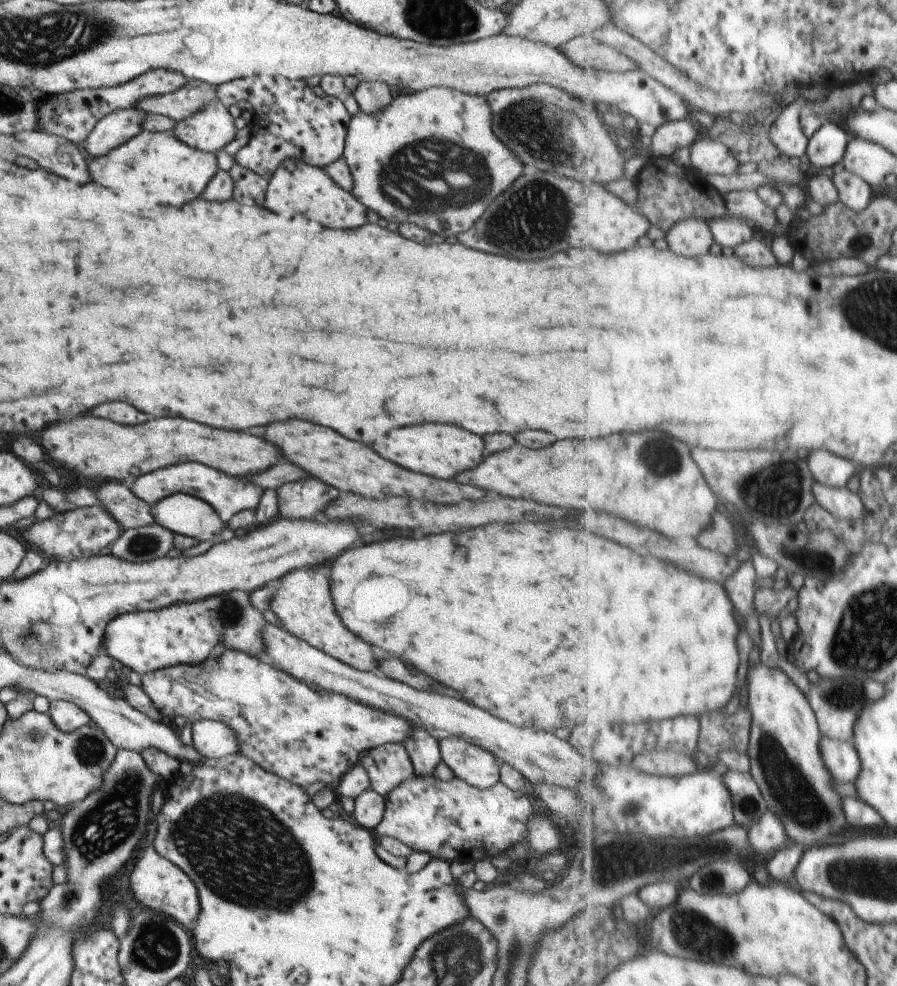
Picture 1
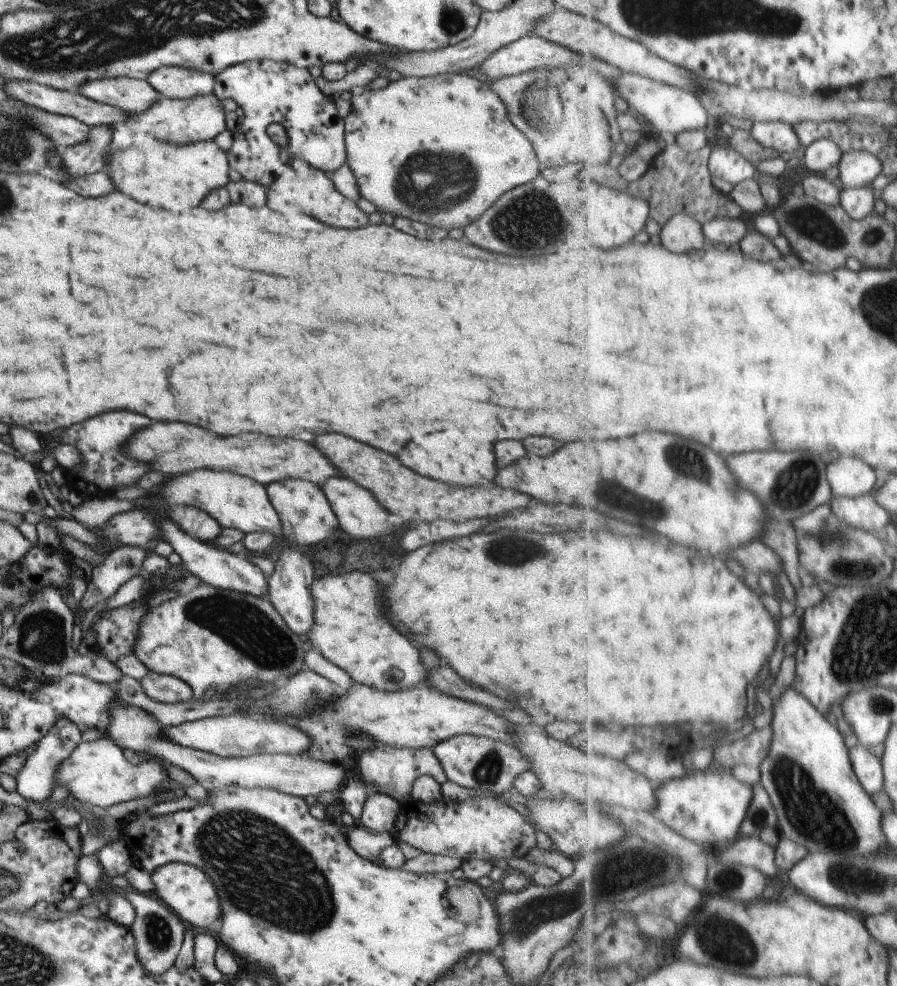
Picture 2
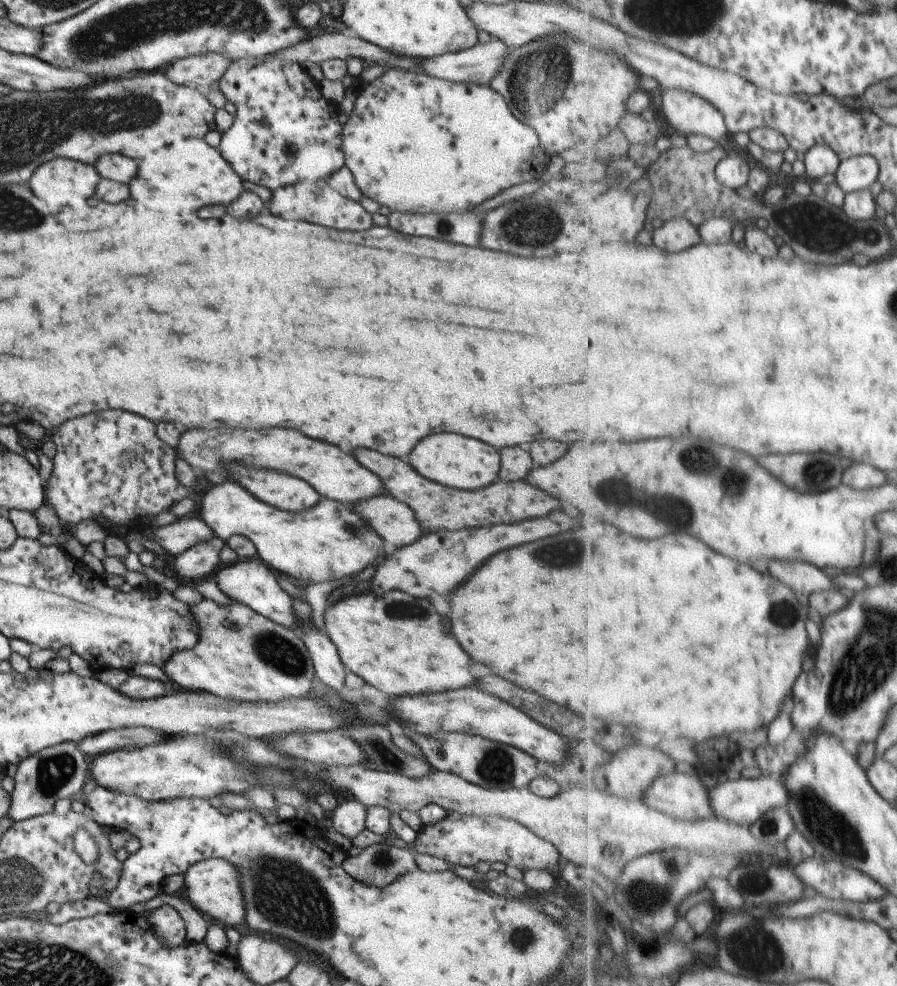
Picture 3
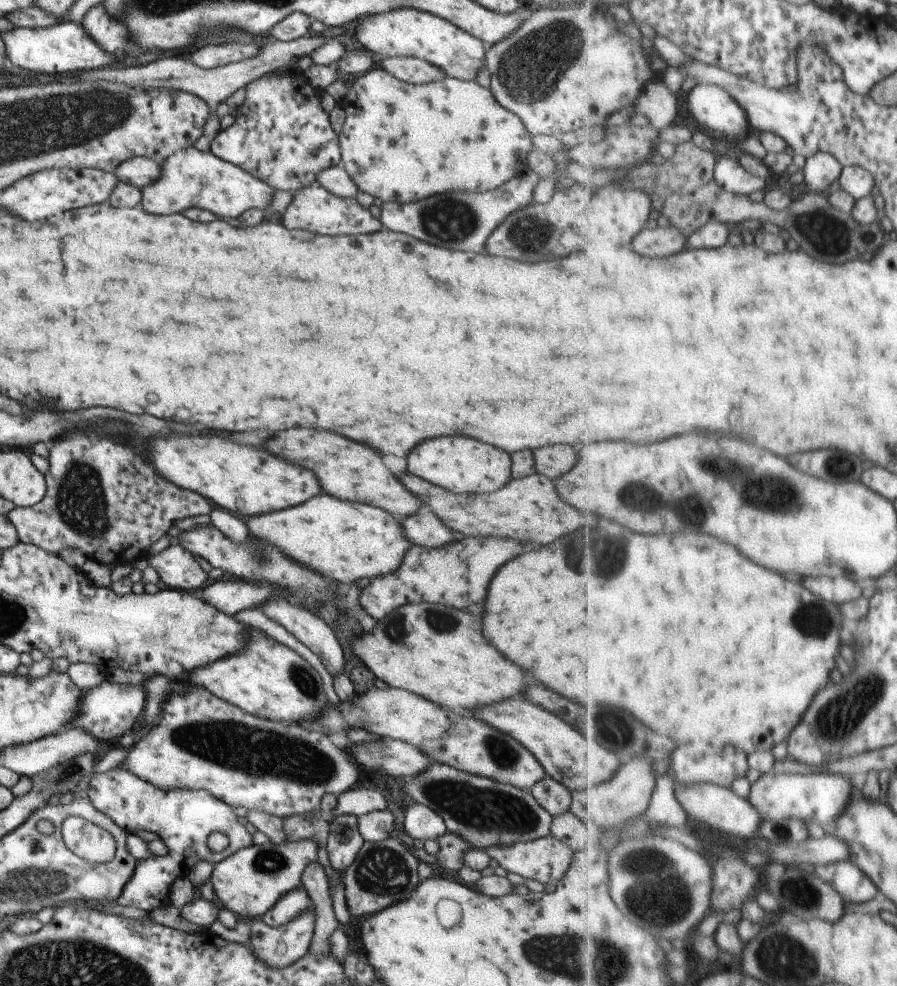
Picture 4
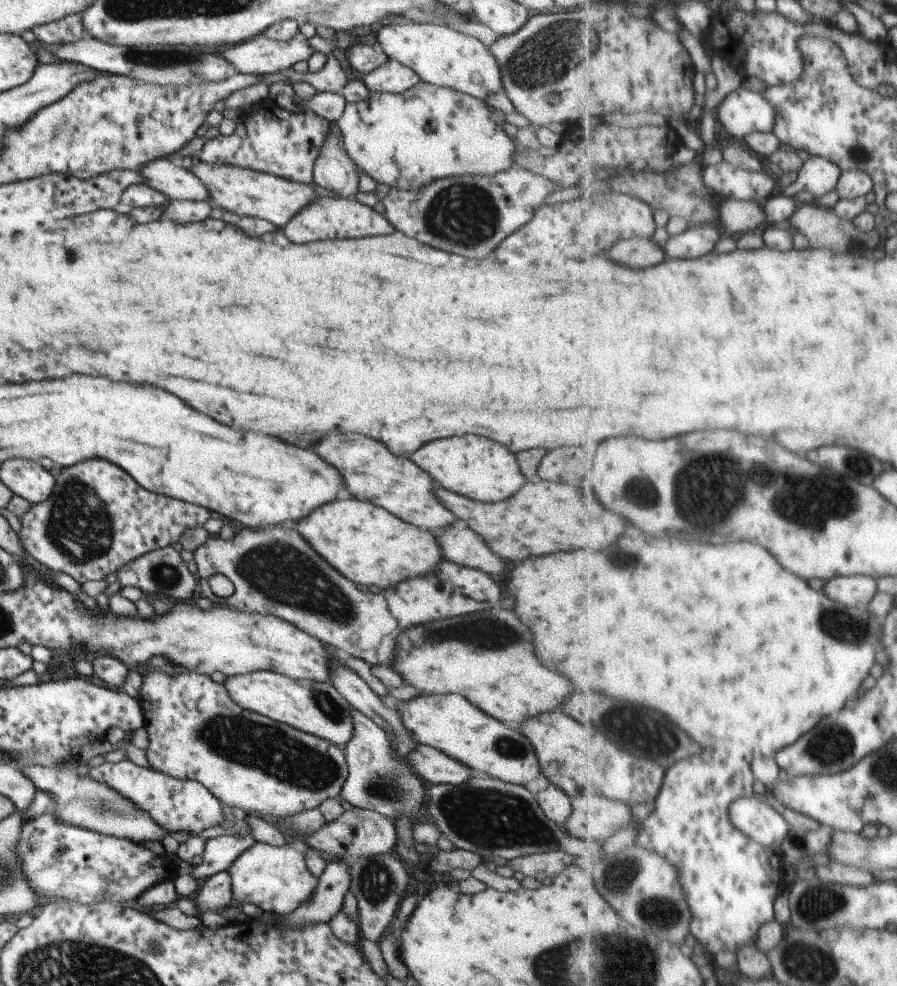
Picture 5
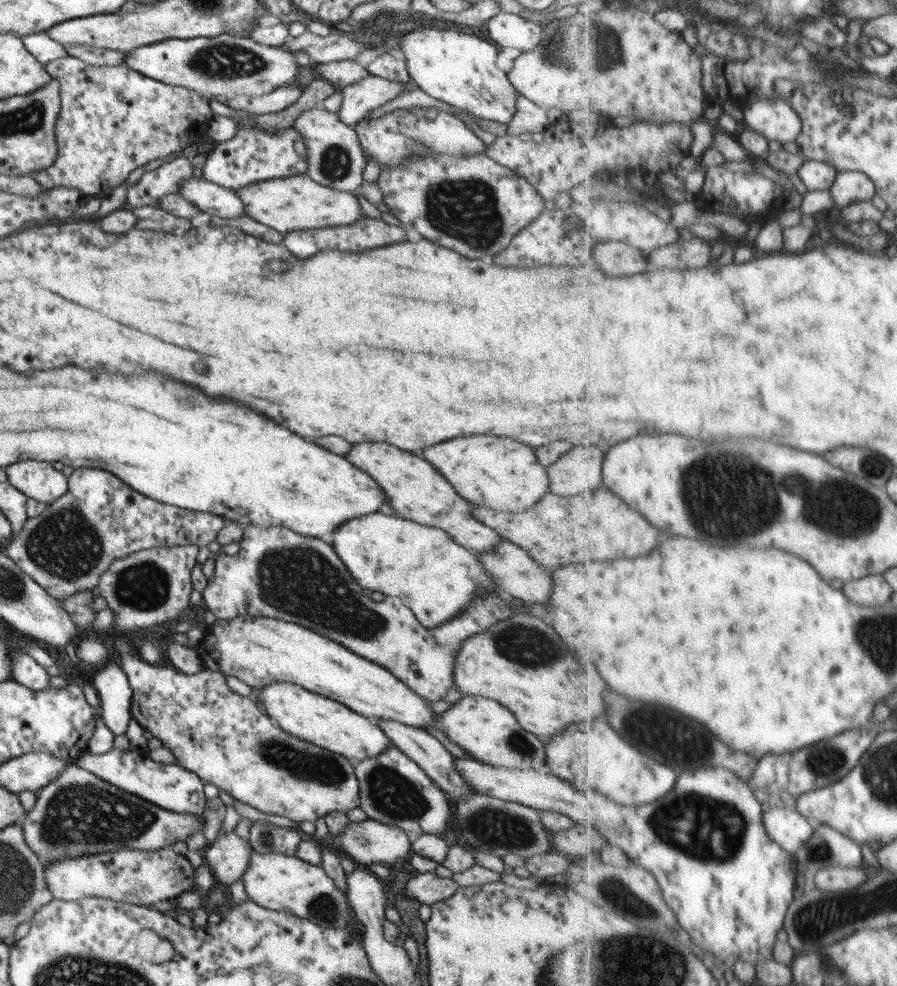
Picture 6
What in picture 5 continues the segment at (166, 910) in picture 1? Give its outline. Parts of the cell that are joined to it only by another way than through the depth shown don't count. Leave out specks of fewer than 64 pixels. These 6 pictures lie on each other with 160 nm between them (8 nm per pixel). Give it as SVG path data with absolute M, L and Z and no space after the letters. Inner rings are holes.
M255 842L231 861L226 873L236 905L255 905L259 912L272 913L273 916L287 916L293 912L312 895L317 882L307 870L302 850L291 844L274 847Z

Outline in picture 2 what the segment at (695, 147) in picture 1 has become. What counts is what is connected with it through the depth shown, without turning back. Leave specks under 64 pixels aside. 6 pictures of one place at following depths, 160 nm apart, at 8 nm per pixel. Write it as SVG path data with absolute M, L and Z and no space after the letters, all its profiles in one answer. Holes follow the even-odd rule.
M717 146L709 158L709 169L715 178L723 179L734 186L755 179L756 166L732 146Z

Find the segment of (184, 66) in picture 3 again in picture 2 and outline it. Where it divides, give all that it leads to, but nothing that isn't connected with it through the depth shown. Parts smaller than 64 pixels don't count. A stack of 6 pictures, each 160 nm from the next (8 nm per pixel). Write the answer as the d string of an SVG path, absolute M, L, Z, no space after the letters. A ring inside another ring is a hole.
M159 67L146 81L161 97L187 100L212 92L213 75L181 67Z

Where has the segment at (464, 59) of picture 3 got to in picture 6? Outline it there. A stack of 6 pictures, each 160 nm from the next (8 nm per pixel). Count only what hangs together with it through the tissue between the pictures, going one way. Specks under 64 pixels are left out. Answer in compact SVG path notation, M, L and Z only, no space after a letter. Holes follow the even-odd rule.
M367 75L365 78L344 86L340 91L342 96L341 107L337 116L351 128L359 120L365 118L370 110L379 108L381 104L393 100L403 90L407 82L383 81L375 75Z

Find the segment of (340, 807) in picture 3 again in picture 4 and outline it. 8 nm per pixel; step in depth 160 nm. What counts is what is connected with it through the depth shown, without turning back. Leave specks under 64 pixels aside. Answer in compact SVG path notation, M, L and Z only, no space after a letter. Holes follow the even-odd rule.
M335 815L329 818L326 851L330 865L340 871L341 877L342 870L359 852L363 841L356 825L355 815Z

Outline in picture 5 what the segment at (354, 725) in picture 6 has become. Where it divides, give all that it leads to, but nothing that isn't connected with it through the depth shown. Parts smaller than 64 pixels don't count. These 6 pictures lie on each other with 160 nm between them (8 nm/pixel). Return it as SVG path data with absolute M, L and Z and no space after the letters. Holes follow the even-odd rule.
M270 670L227 675L222 685L229 698L245 709L343 748L352 733L349 704L327 681L294 679Z

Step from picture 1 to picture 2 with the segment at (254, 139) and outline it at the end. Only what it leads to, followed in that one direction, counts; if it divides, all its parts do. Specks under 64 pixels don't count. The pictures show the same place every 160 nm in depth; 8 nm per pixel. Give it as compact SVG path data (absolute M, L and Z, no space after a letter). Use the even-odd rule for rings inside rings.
M267 59L237 63L214 75L212 93L221 101L224 98L231 98L244 112L244 118L238 121L236 128L231 132L233 143L226 152L229 168L236 170L241 179L256 182L267 188L271 181L281 176L282 170L291 165L291 162L312 166L329 176L344 163L344 122L343 115L338 109L339 102L333 102L330 97L323 95L317 89L307 69L295 68L287 63L276 63ZM273 123L284 128L288 140L285 147L278 147L267 136L266 128Z

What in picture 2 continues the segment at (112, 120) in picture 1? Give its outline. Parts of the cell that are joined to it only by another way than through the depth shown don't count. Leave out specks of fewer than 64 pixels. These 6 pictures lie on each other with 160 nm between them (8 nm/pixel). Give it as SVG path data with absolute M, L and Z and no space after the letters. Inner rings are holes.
M106 124L90 126L81 142L61 150L62 163L72 177L104 170L111 146L112 130Z

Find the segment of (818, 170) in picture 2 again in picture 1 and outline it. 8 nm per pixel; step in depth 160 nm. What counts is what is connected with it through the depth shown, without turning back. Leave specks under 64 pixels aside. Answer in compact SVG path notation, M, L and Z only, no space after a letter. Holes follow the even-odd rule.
M825 122L810 138L807 155L812 167L829 171L836 162L843 161L848 144L847 133L839 125Z

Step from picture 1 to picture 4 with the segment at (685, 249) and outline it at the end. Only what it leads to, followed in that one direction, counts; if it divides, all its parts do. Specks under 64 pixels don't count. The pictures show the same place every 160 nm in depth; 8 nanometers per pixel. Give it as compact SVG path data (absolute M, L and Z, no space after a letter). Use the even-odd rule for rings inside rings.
M673 225L669 227L657 226L654 229L643 230L633 240L633 248L637 252L643 252L643 256L667 258L667 256L681 252L685 248L688 238L679 228Z

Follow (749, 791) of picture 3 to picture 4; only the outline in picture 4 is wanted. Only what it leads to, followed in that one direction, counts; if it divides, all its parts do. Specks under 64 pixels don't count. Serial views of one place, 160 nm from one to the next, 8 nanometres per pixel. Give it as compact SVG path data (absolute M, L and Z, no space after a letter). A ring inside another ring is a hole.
M763 774L750 785L748 801L763 817L799 819L803 822L815 823L821 827L836 822L839 815L850 803L851 791L854 791L855 779L841 775L828 774Z

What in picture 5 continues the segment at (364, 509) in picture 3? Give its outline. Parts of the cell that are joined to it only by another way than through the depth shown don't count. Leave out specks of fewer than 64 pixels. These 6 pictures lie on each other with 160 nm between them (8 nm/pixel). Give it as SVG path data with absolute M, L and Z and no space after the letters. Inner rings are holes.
M455 522L443 527L437 535L437 529L431 532L440 548L440 556L455 564L483 570L491 576L503 572L503 562L489 552L486 544L463 522Z

